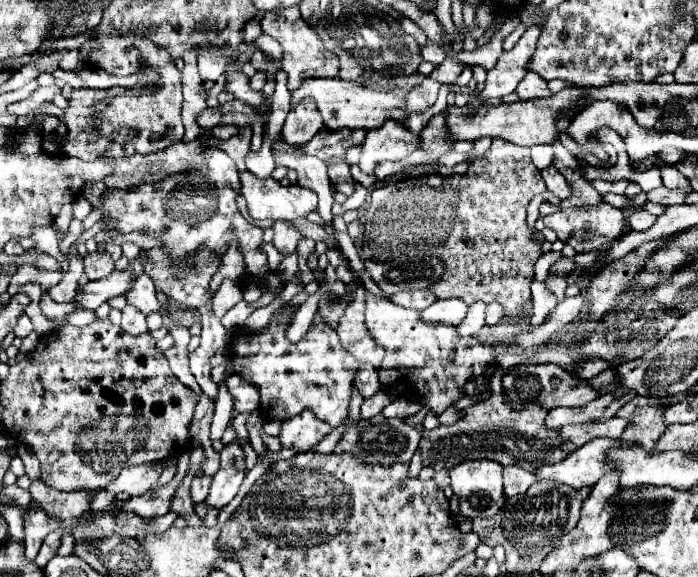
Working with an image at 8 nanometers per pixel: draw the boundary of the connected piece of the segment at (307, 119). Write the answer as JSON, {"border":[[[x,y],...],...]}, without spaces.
{"border":[[[307,97],[301,103],[291,107],[281,135],[291,145],[303,145],[303,143],[311,141],[313,135],[317,135],[317,131],[321,131],[323,127],[325,127],[323,119],[321,119],[313,99]]]}

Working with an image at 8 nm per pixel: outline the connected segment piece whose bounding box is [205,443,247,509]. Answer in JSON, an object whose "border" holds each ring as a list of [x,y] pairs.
{"border":[[[237,443],[225,445],[221,451],[219,471],[213,477],[211,491],[209,491],[209,497],[205,499],[205,505],[217,507],[217,509],[225,507],[237,495],[245,479],[245,471],[247,471],[247,461],[245,461],[243,447]]]}

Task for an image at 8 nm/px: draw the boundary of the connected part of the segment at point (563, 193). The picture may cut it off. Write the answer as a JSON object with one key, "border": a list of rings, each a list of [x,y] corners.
{"border":[[[551,165],[551,167],[543,169],[541,173],[543,173],[543,179],[545,179],[547,189],[549,189],[555,197],[559,197],[559,199],[567,199],[567,197],[571,195],[569,183],[567,183],[567,179],[563,177],[563,173],[561,173],[557,167]]]}

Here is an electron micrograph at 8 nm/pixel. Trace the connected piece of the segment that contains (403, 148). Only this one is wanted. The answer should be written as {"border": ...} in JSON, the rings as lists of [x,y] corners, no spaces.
{"border":[[[389,121],[379,129],[369,129],[367,139],[361,145],[359,167],[363,173],[373,173],[379,161],[399,161],[409,155],[417,143],[419,137],[395,121]]]}

